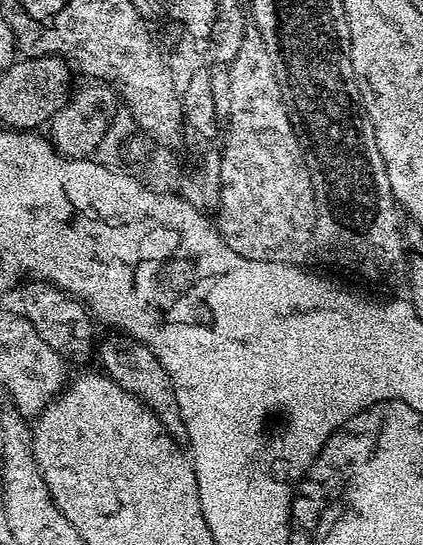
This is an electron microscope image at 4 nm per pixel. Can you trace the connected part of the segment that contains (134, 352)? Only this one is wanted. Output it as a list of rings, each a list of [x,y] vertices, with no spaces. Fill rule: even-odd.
[[[113,334],[110,340],[105,340],[102,344],[100,341],[99,360],[100,356],[101,364],[105,367],[101,367],[104,375],[115,381],[121,388],[141,398],[142,403],[146,404],[161,419],[161,422],[168,426],[174,438],[182,435],[183,429],[178,423],[177,399],[173,383],[167,370],[163,370],[159,358],[155,358],[150,348],[124,334]]]

